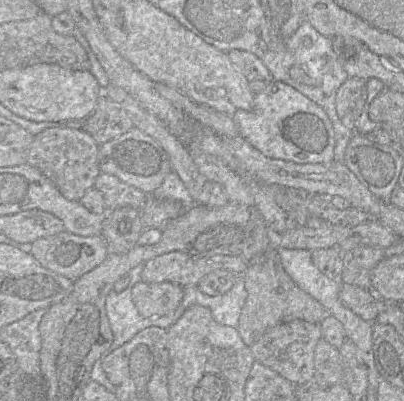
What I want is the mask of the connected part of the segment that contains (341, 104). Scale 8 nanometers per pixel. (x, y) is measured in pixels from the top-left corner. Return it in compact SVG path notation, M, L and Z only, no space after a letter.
M348 77L335 97L337 115L342 124L354 131L367 100L366 80Z

